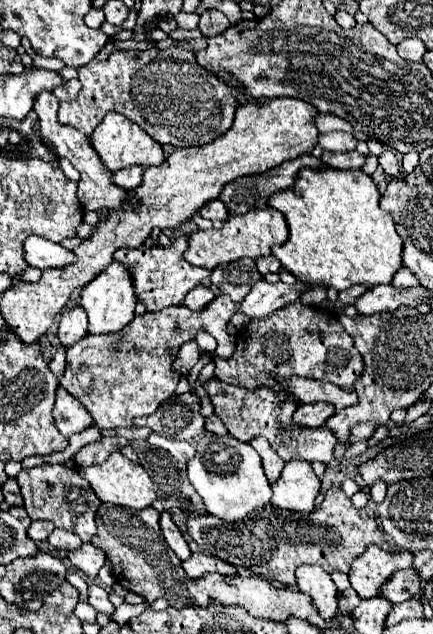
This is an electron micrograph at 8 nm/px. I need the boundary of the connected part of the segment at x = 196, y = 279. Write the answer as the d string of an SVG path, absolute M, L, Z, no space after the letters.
M180 235L174 239L174 243L170 247L140 245L136 249L120 247L114 251L112 259L118 263L124 263L132 271L132 283L136 287L136 299L144 303L146 311L160 311L160 309L166 309L170 305L182 305L186 293L190 289L194 289L196 285L200 285L200 281L204 277L210 277L208 269L200 269L200 267L186 263L186 259L182 257L186 247L188 247L188 239L184 235Z

